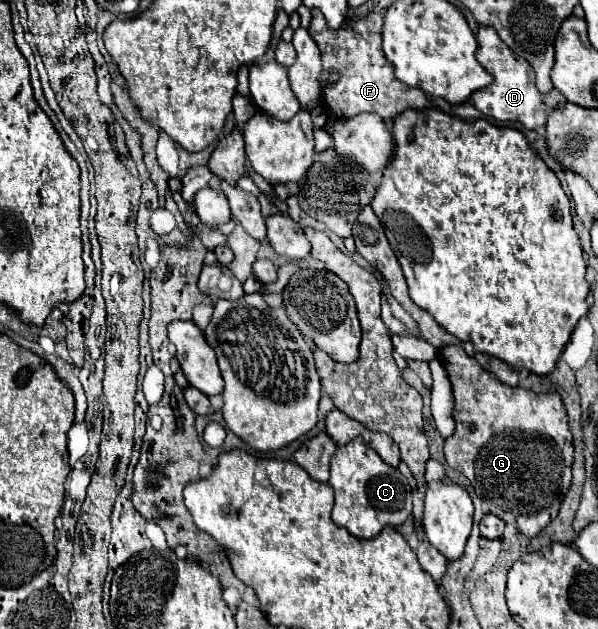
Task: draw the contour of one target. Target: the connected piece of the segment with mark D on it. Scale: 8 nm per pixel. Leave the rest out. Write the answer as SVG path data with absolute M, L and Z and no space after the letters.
M481 26L477 32L477 42L479 42L479 52L483 52L481 62L485 64L489 74L493 74L495 80L489 86L473 92L471 102L475 104L475 108L479 112L483 112L485 116L491 116L499 122L521 122L527 130L543 128L547 122L547 114L541 108L543 102L541 102L541 94L537 92L537 86L535 86L533 68L529 68L529 64L525 64L525 60L521 60L521 56L511 52L493 28Z

